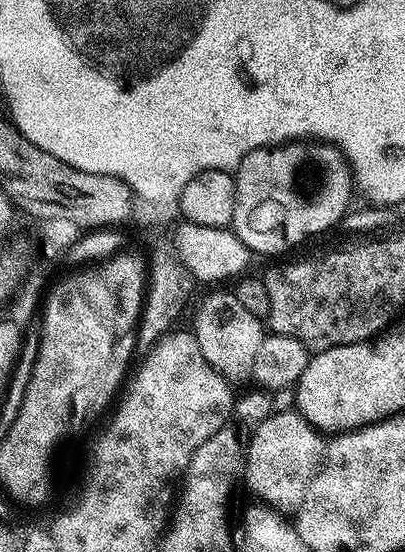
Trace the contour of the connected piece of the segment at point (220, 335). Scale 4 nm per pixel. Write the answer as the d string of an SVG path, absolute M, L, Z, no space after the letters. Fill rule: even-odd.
M236 291L211 293L198 306L197 317L193 320L191 331L197 337L203 358L224 380L230 382L248 381L252 377L255 354L259 351L259 342L265 340L267 332L258 316L250 314L239 303Z

